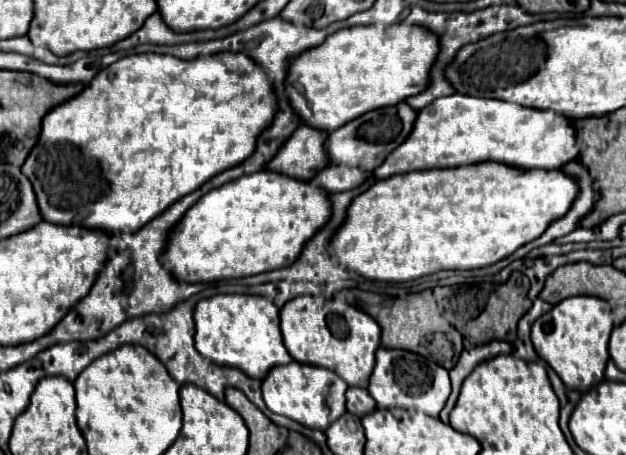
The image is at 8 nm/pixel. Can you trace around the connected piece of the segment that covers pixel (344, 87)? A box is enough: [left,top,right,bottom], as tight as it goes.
[286,24,440,132]

